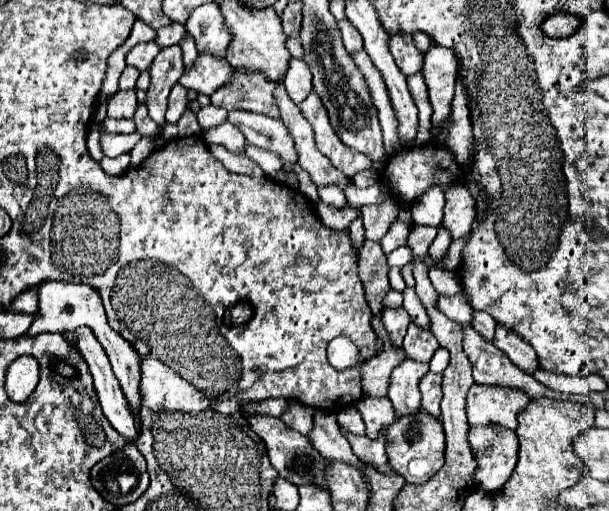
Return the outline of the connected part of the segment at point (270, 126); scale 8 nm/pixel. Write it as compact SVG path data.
M236 109L228 113L228 121L244 133L248 145L256 145L266 151L278 153L280 159L284 161L284 175L286 175L284 183L290 185L292 189L298 189L298 175L292 169L298 163L296 149L292 145L292 137L288 137L288 129L284 129L280 119Z

